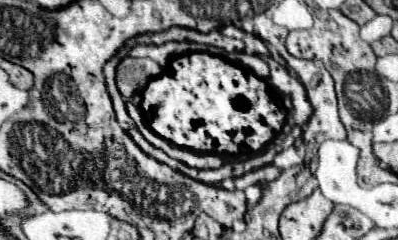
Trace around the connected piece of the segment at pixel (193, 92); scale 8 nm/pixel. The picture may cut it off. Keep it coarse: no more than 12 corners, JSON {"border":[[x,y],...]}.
{"border":[[203,52],[143,92],[145,124],[201,154],[259,152],[285,106]]}

